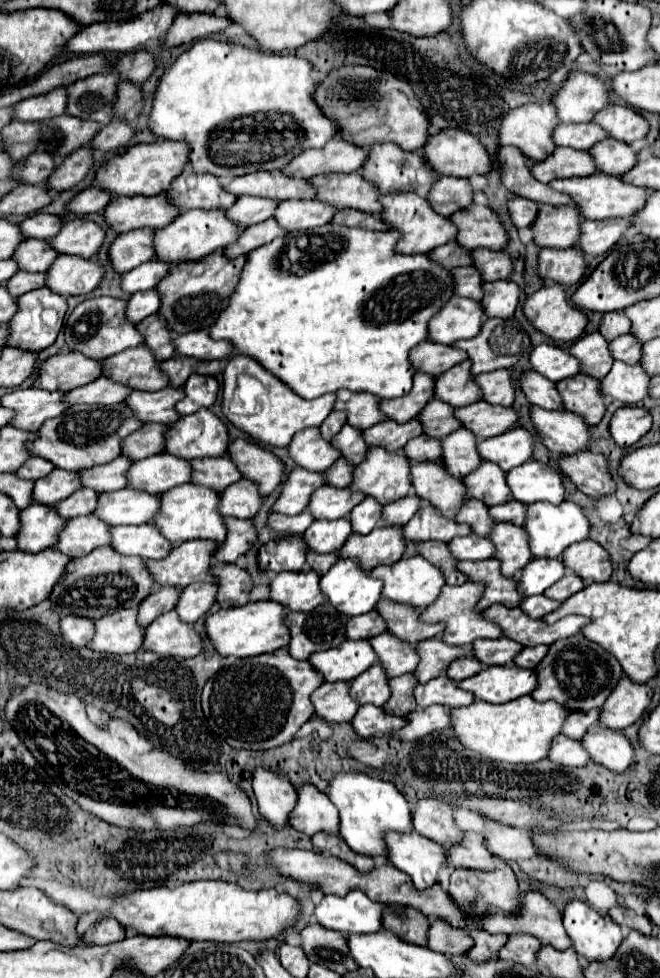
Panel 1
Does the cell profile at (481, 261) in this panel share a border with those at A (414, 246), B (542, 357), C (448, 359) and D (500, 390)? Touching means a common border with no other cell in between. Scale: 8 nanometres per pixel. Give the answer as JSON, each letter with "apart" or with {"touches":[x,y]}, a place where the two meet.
{"A":"apart","B":"apart","C":"apart","D":"apart"}

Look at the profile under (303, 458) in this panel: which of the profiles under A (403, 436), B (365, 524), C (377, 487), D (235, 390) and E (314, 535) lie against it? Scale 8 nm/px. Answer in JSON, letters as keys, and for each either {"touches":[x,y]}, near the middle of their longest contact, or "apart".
{"A":"apart","B":"apart","C":"apart","D":{"touches":[299,431]},"E":"apart"}

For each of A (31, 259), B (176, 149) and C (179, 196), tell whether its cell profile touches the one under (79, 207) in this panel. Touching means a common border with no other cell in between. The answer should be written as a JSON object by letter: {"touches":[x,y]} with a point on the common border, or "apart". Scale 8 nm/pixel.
{"A":"apart","B":{"touches":[105,189]},"C":"apart"}

